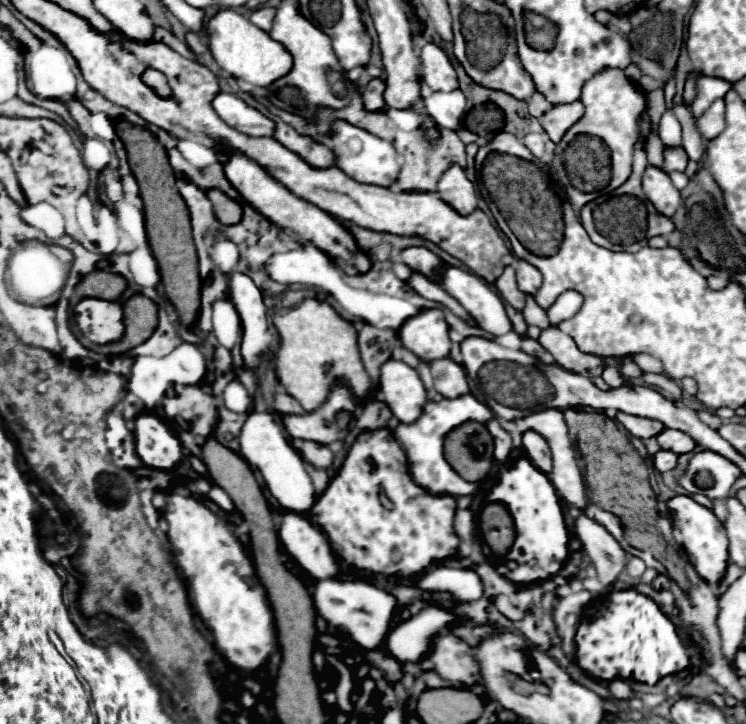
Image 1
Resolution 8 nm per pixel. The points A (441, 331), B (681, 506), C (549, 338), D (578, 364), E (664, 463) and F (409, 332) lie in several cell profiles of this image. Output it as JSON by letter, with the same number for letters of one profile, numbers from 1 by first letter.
{"A":1,"B":2,"C":3,"D":3,"E":4,"F":1}

